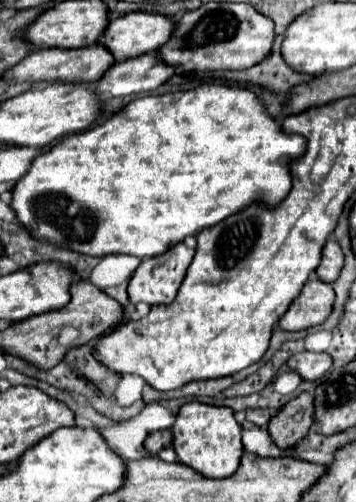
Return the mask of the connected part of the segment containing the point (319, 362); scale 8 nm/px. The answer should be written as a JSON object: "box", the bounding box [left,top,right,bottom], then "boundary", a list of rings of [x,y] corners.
{"box":[287,352,331,380],"boundary":[[[301,352],[287,364],[289,368],[295,368],[303,380],[319,380],[331,368],[331,356],[327,356],[327,352]]]}

